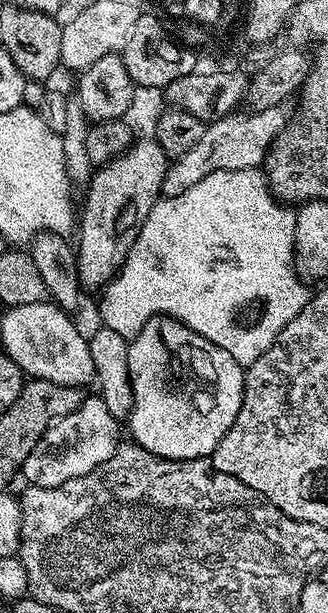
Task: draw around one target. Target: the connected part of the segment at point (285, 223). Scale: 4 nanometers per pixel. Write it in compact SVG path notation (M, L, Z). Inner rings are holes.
M258 168L232 170L231 172L209 172L207 176L200 178L200 182L196 182L196 186L184 190L184 194L162 196L154 203L148 218L144 218L144 226L140 230L136 242L132 242L132 246L128 250L122 269L105 288L101 289L101 323L107 328L116 330L116 334L132 338L142 329L144 322L150 320L151 316L170 316L174 320L179 320L184 326L191 328L196 334L208 338L208 342L228 350L228 354L232 354L232 358L236 358L238 364L249 366L252 362L256 362L256 358L260 358L260 354L264 354L264 350L268 350L268 346L272 346L272 342L276 342L280 330L284 330L284 326L288 326L288 322L292 322L292 318L296 318L296 314L300 314L300 310L304 310L304 306L310 301L311 289L306 289L309 288L307 281L303 280L294 268L295 230L295 209L275 200L274 195L270 193L270 185L267 184L265 175ZM253 304L259 304L262 307L258 312L258 317L254 320L254 324L238 324L238 311L241 308L250 308Z

